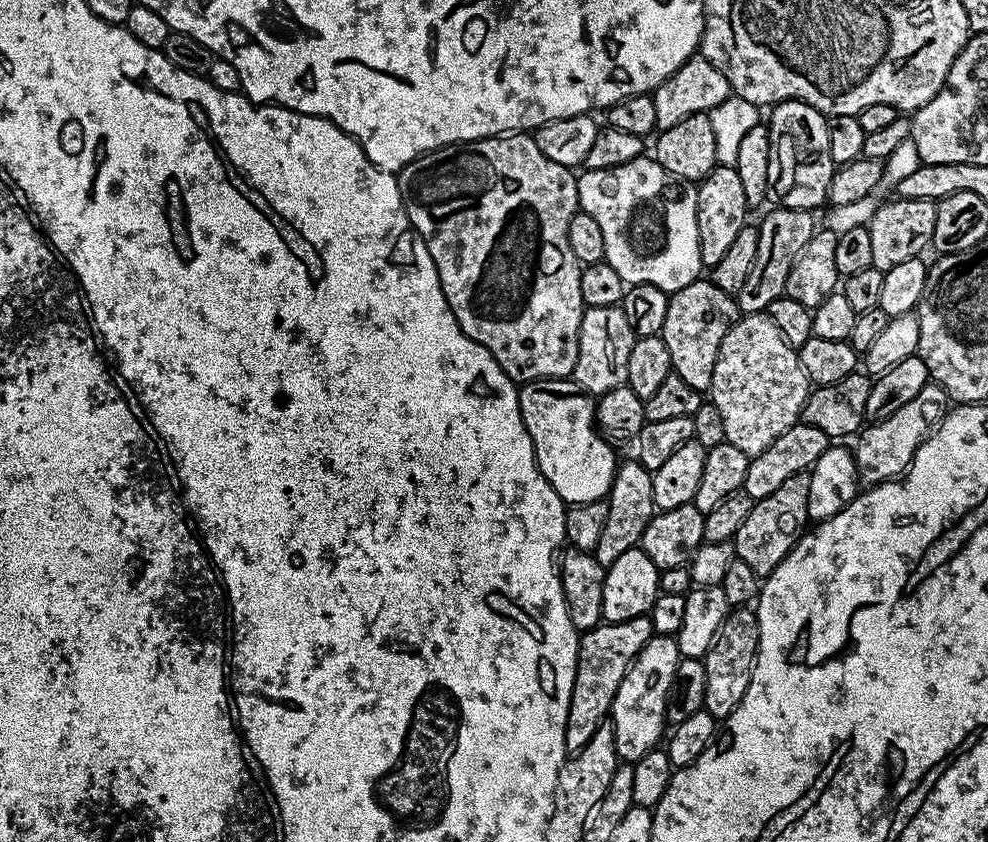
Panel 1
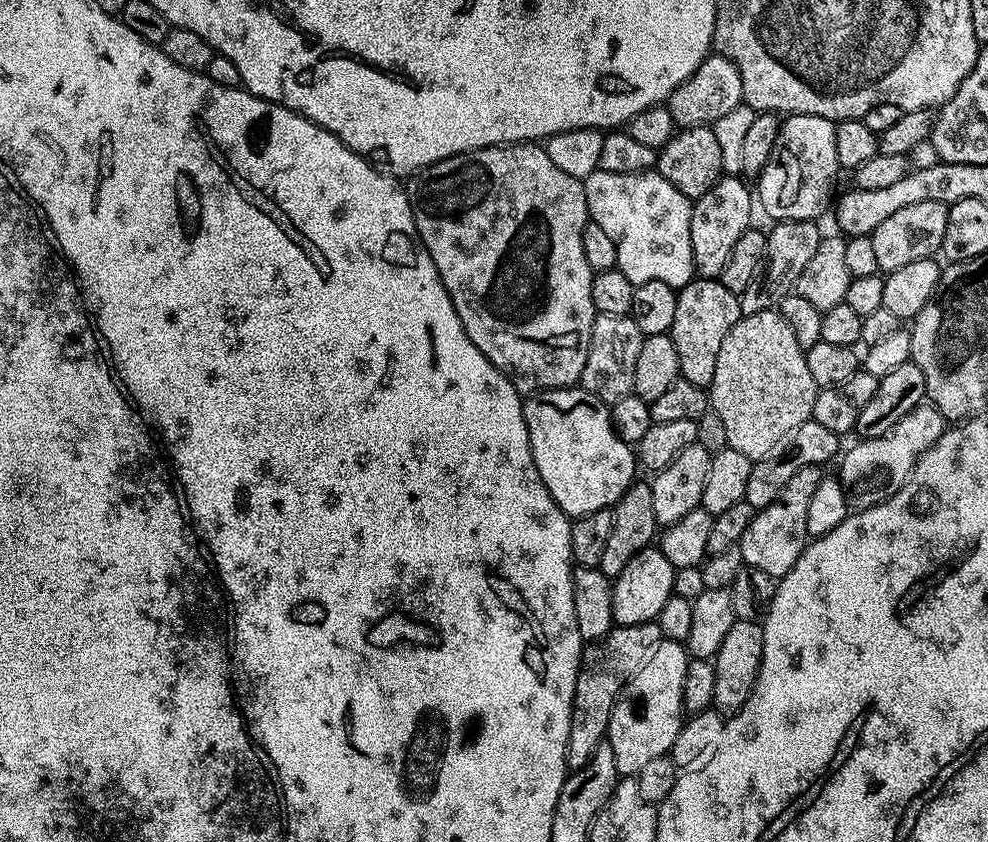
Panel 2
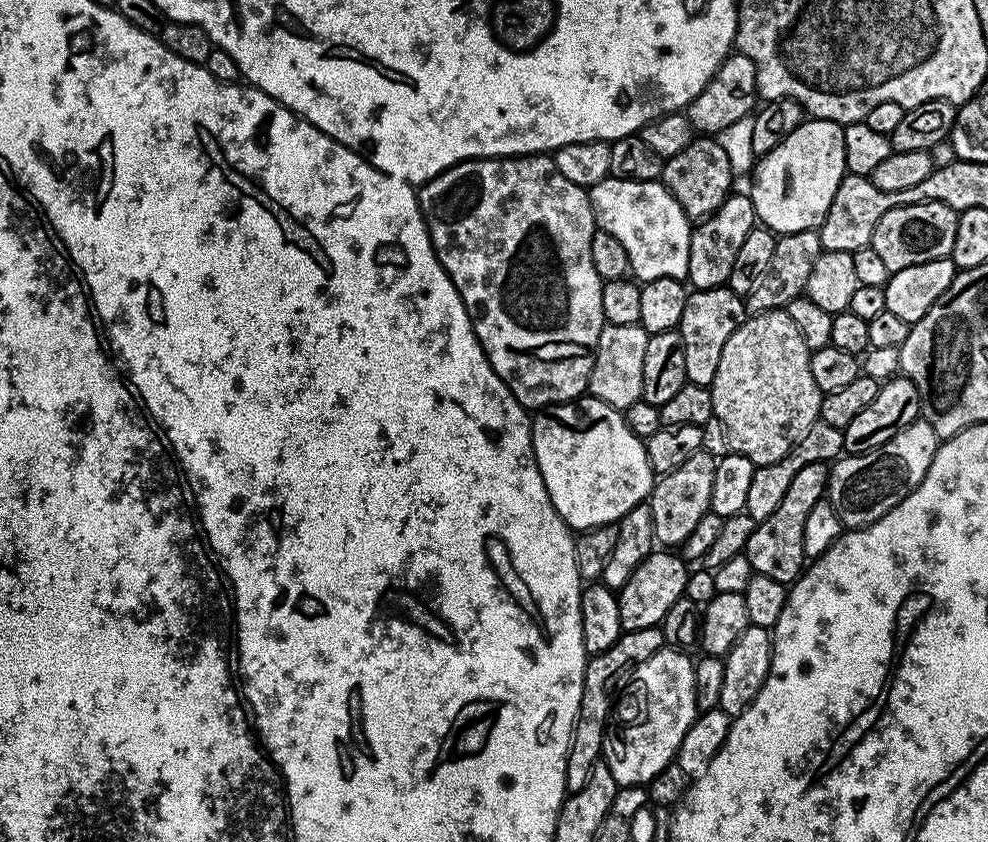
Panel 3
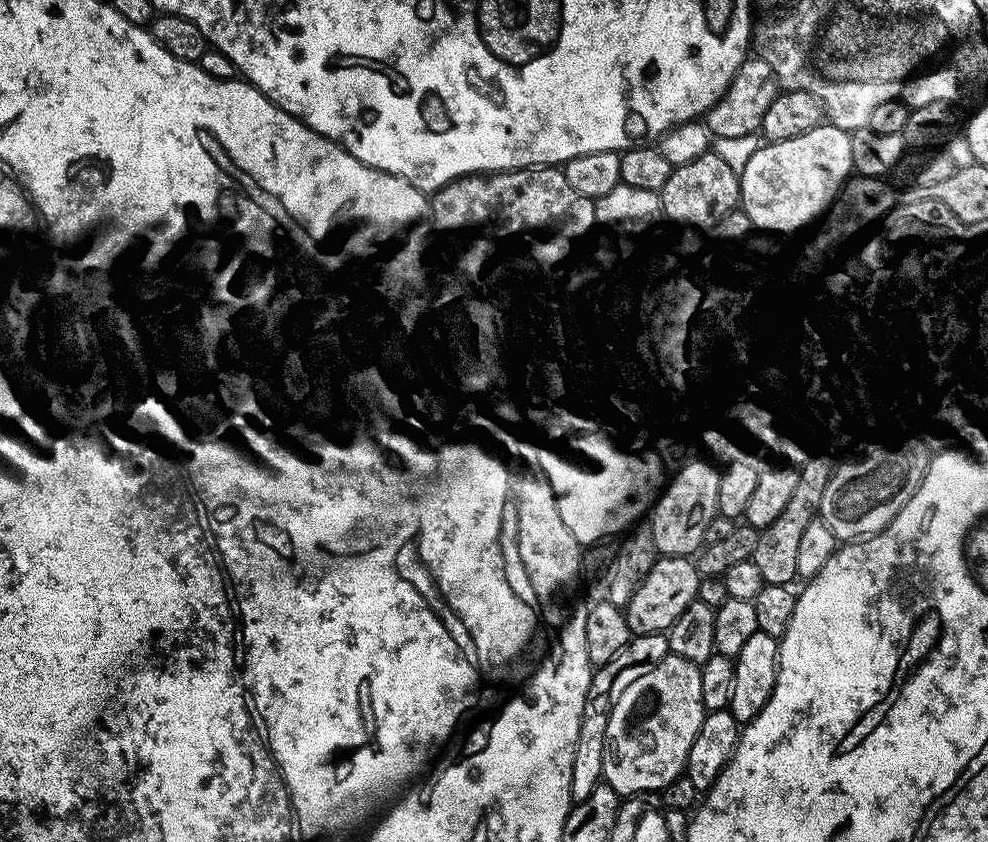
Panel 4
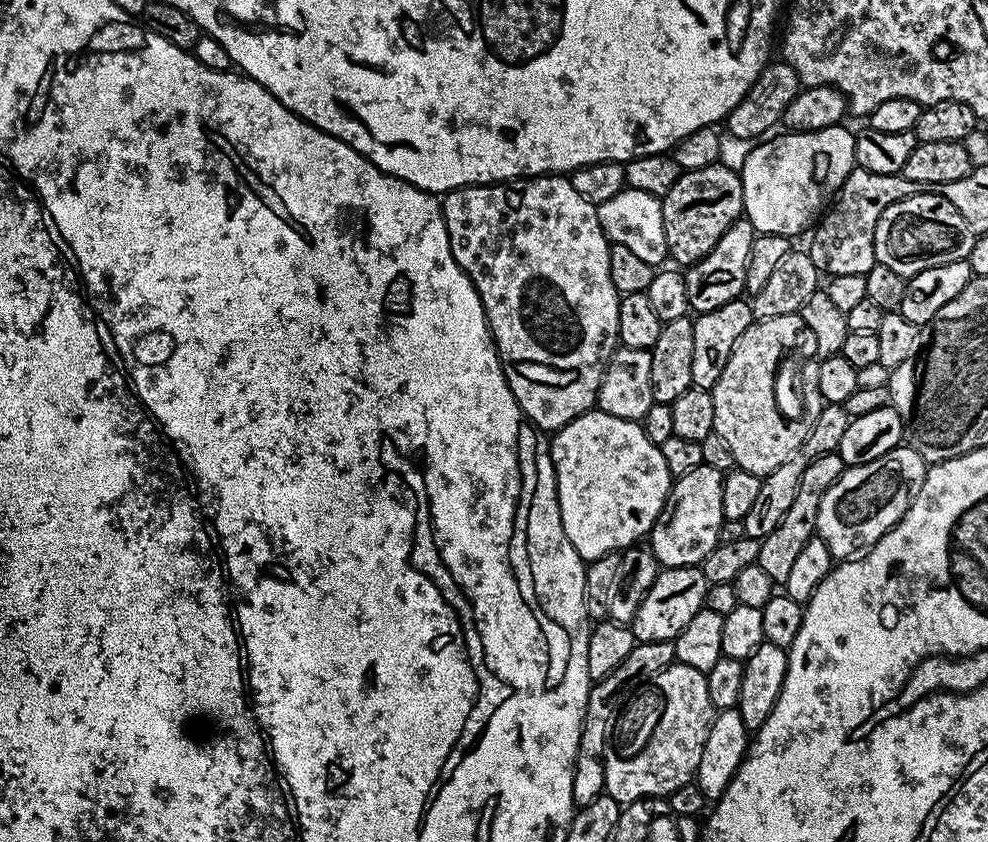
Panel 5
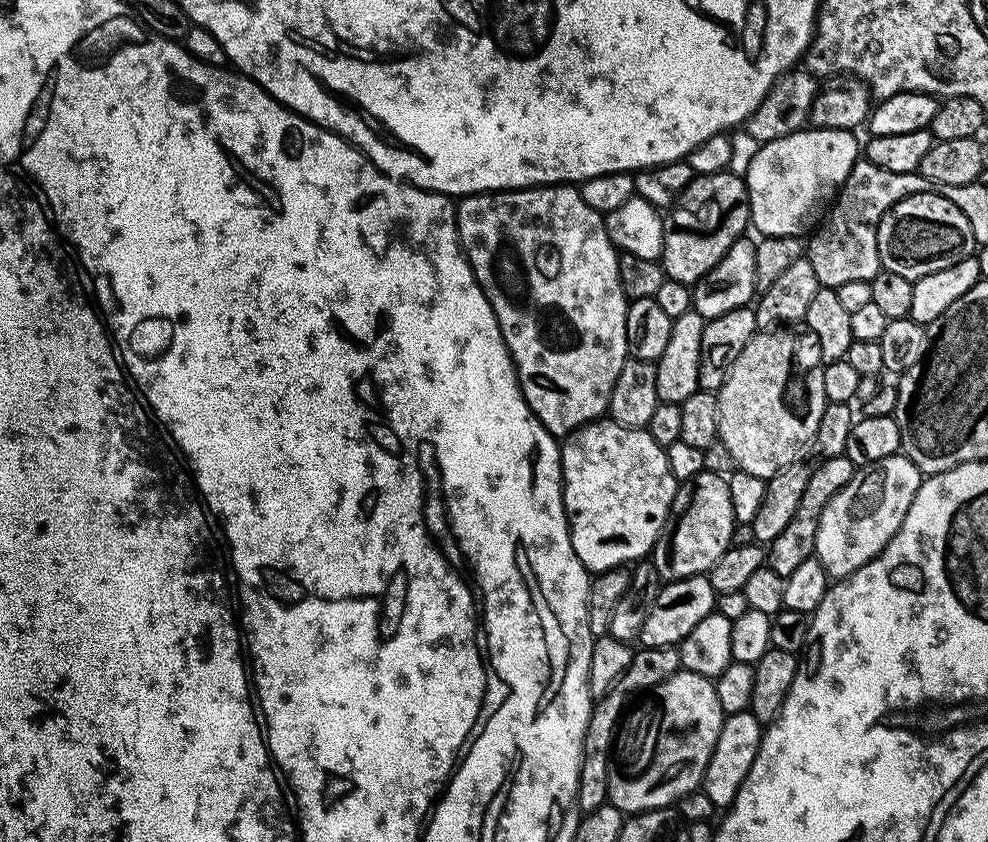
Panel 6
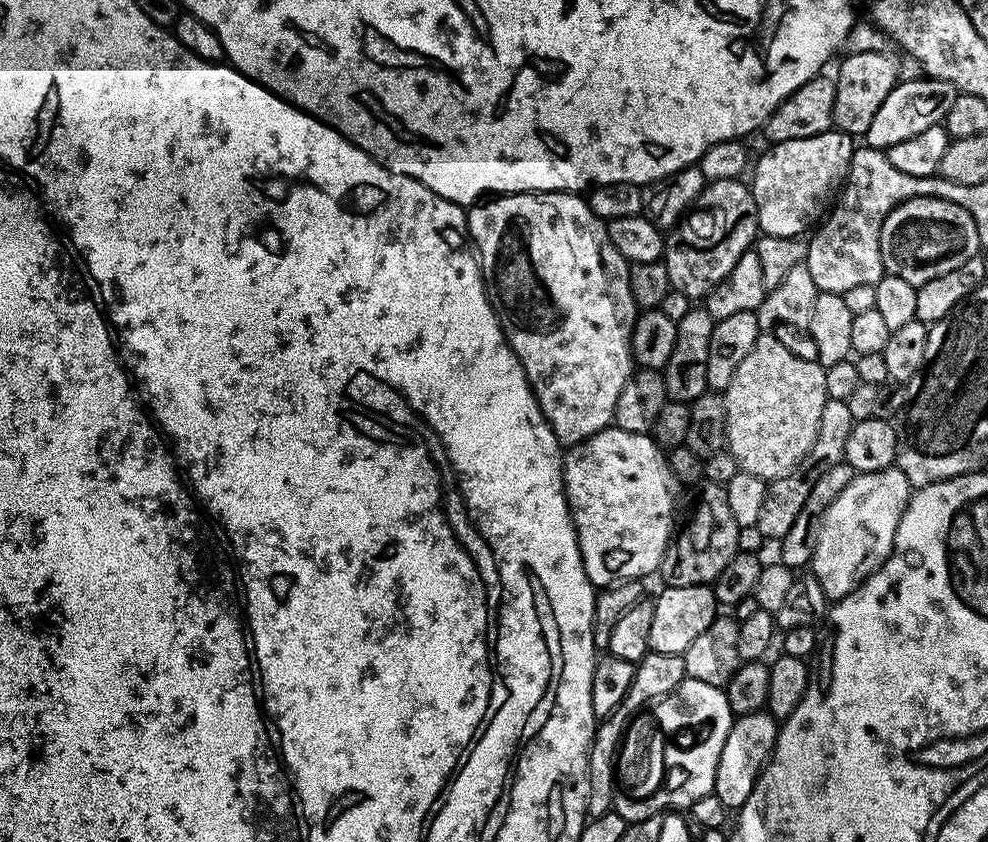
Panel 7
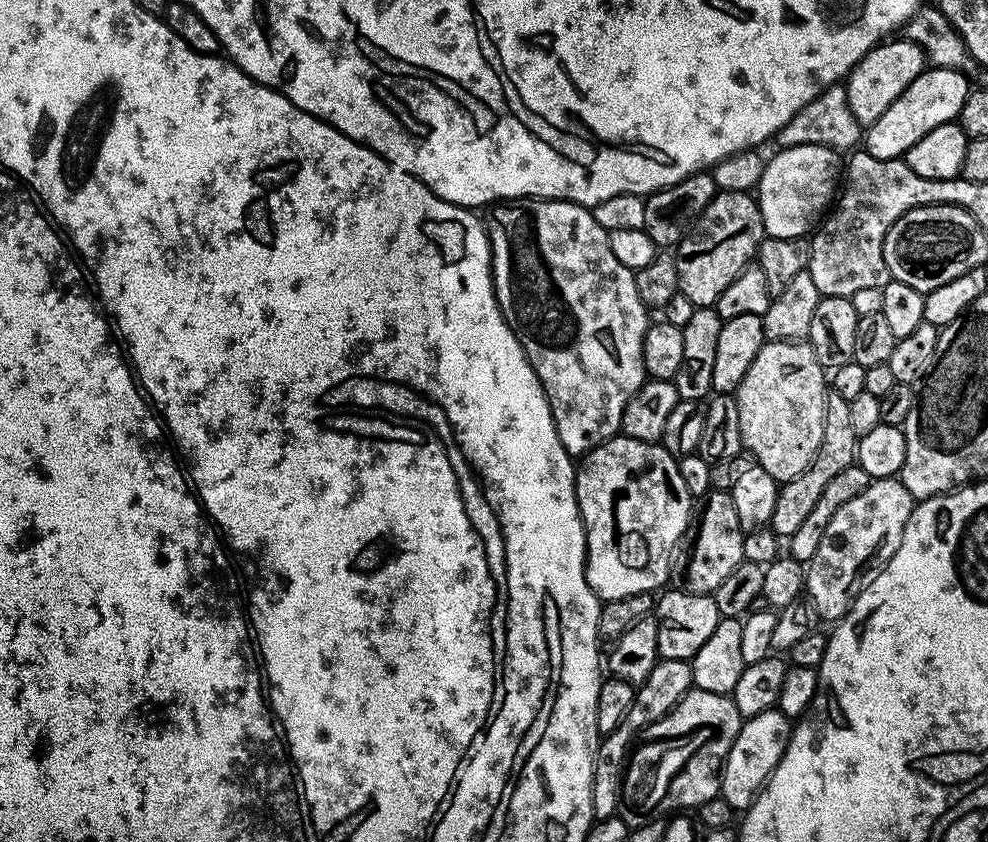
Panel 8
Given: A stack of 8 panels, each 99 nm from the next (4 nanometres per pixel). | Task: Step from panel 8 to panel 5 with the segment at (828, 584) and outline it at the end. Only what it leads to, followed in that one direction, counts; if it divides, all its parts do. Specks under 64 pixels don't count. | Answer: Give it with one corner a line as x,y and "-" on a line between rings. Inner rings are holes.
901,446
882,454
882,458
874,458
874,462
865,464
853,464
845,467
844,472
822,494
822,506
818,506
818,526
817,533
826,542
833,558
852,558
863,553
878,542
904,517
906,510
914,502
918,490
922,490
922,482
926,478
929,465
912,448

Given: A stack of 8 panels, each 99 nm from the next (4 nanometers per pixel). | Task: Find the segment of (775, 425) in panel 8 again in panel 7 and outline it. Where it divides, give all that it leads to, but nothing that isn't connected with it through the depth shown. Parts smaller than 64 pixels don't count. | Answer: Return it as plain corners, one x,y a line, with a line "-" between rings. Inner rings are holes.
761,334
754,342
754,346
750,350
750,354
746,354
746,358
742,358
742,366
738,366
738,370
734,370
734,378
730,382
730,386
725,388
723,393
724,401
726,402
726,436
728,438
727,451
732,453
742,472
749,472
758,478
762,478
765,482
771,482
782,478
786,474
790,474
796,468
796,465
804,459
816,441
816,435
820,429
822,422
822,406
826,406
829,400
826,394
826,374
824,369
820,367
815,359
803,360
800,356
795,356
782,341
776,337
776,334

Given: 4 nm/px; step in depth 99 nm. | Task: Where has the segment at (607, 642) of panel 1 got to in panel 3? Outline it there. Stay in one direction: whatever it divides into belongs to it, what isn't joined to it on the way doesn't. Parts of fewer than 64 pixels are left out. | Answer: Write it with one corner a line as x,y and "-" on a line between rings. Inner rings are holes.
657,626
654,628
643,628
642,630
630,630
629,632
623,631
618,638
618,642
614,642
614,646
610,646
610,650
602,650
602,654
591,657
585,663
582,702
578,706
578,714
572,727
572,741
570,742
568,761
566,762
566,789
569,793
582,790
582,786
586,786
593,766
601,759
602,753
605,751
606,737
610,731
610,717
614,712
612,699
615,698
616,691
620,688
620,683
627,676
629,679
635,673
636,668
642,666
642,662
646,662
646,658
650,658
650,654
658,654
658,650
662,647
665,647
663,627

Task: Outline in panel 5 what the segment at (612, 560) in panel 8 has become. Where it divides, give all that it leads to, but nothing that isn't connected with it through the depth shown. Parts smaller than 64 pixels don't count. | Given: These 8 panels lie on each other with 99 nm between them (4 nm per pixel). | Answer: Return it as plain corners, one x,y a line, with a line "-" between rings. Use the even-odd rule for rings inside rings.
599,410
583,412
566,426
556,429
550,440
550,451
556,471
562,526
566,530
566,538
570,538
570,546
578,550
585,562
620,552
643,541
651,533
674,478
666,470
666,458
662,458
659,444
646,438
643,423
614,418
614,414

